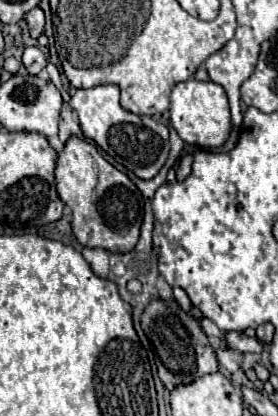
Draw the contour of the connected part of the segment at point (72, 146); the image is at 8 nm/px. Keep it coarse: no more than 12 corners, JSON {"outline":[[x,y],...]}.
{"outline":[[91,142],[59,152],[59,198],[83,246],[135,248],[143,196]]}

